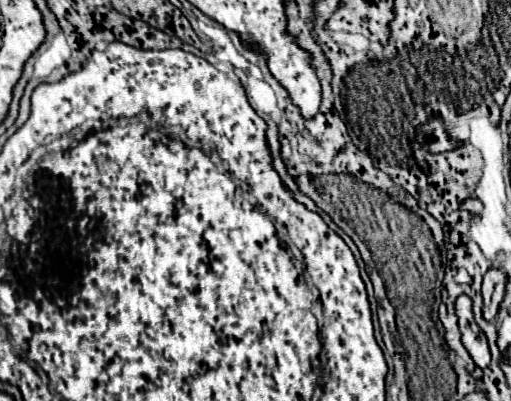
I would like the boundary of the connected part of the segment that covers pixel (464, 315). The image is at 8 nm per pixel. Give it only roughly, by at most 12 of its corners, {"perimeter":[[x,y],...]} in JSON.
{"perimeter":[[456,299],[462,343],[478,367],[488,367],[488,339],[474,321],[472,299]]}

